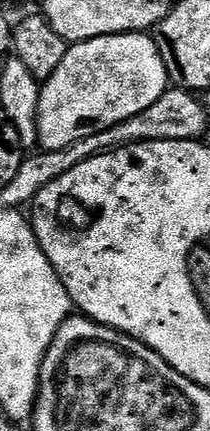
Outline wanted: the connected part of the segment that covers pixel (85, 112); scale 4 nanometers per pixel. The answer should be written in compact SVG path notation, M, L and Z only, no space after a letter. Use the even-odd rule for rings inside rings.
M148 32L111 34L106 38L87 39L84 59L68 87L63 87L58 108L60 134L72 142L84 142L95 134L104 134L139 114L144 114L168 90L168 62L164 50Z

